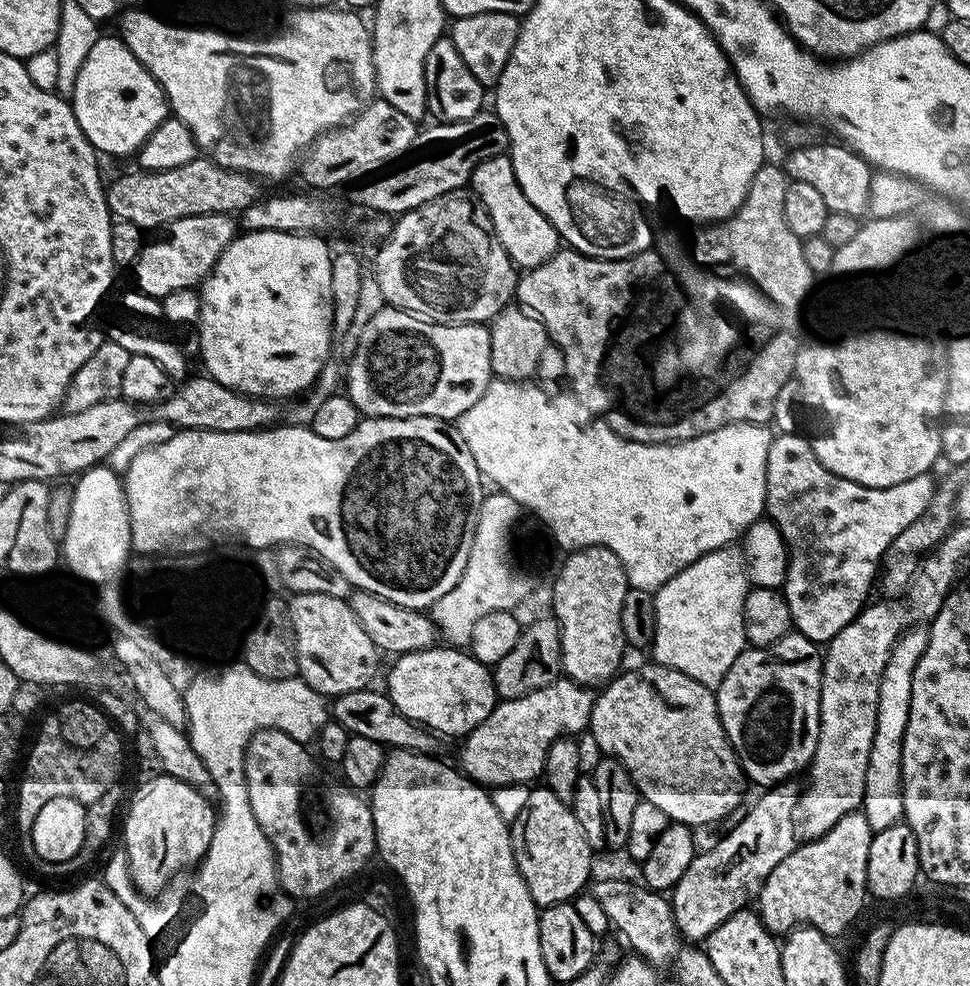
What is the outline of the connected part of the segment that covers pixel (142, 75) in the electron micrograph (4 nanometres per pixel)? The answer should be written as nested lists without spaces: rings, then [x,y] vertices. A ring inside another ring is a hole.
[[[102,34],[94,42],[90,54],[86,54],[86,62],[82,62],[82,70],[78,70],[78,78],[74,82],[74,90],[70,93],[70,103],[74,110],[74,118],[78,126],[82,126],[82,134],[92,143],[97,153],[108,156],[128,156],[137,151],[154,134],[154,130],[164,120],[169,119],[170,109],[164,91],[151,74],[134,58],[134,54],[120,39],[119,35]]]

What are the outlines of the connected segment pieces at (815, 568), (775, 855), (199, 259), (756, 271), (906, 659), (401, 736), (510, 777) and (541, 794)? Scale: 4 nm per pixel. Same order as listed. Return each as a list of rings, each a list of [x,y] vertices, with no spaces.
[[[776,434],[766,454],[766,509],[767,519],[778,526],[788,543],[788,573],[782,589],[790,606],[795,631],[810,638],[816,645],[823,645],[845,628],[869,603],[868,591],[876,576],[876,563],[891,549],[894,538],[926,510],[932,497],[934,480],[931,475],[915,476],[898,486],[871,488],[835,476],[818,458],[807,435]]]
[[[785,782],[765,787],[764,792],[748,808],[748,813],[717,842],[713,848],[697,851],[695,858],[686,866],[686,874],[678,878],[676,887],[671,889],[670,903],[672,906],[672,923],[676,925],[677,933],[684,936],[688,942],[707,941],[711,934],[726,918],[730,918],[736,912],[743,912],[748,904],[759,897],[766,878],[770,878],[770,870],[782,862],[798,846],[796,835],[796,803],[800,800],[801,785]]]
[[[198,214],[190,218],[178,218],[170,222],[156,236],[145,243],[144,249],[136,259],[135,287],[147,296],[163,298],[166,294],[174,294],[174,290],[196,288],[204,283],[211,274],[218,258],[230,246],[230,242],[238,235],[238,224],[232,216],[226,214]]]
[[[765,162],[754,174],[746,190],[746,198],[735,214],[715,224],[697,227],[693,231],[696,233],[685,240],[676,240],[673,244],[660,242],[621,260],[590,258],[564,246],[549,260],[542,262],[542,266],[527,269],[517,279],[515,303],[543,322],[549,341],[561,348],[566,358],[566,380],[572,383],[571,395],[582,401],[593,416],[603,418],[610,430],[634,442],[671,444],[677,440],[693,440],[695,436],[710,434],[727,424],[767,425],[771,421],[774,398],[796,371],[796,356],[802,347],[800,311],[814,283],[810,266],[806,266],[806,257],[802,255],[802,239],[794,234],[794,230],[790,230],[786,222],[786,186],[789,182],[788,175],[779,163]]]
[[[908,630],[897,640],[892,648],[886,670],[880,683],[880,705],[874,730],[874,746],[870,750],[870,762],[866,770],[866,790],[862,811],[866,822],[873,833],[886,830],[890,826],[901,823],[904,818],[902,802],[902,782],[900,781],[900,759],[902,758],[902,742],[906,734],[906,722],[910,714],[910,694],[912,693],[912,675],[920,654],[928,644],[927,631],[912,632]]]
[[[375,687],[359,688],[335,697],[330,704],[331,719],[337,720],[347,732],[362,738],[374,738],[374,742],[384,745],[388,750],[407,750],[410,752],[435,753],[437,733],[415,724],[402,715],[392,700],[383,691],[375,692]]]
[[[562,676],[522,697],[499,701],[485,722],[463,739],[459,769],[469,779],[487,788],[537,781],[543,775],[552,741],[562,735],[576,736],[589,727],[595,697],[591,687]]]
[[[535,788],[529,791],[526,806],[518,810],[518,818],[511,820],[510,831],[516,869],[526,882],[534,903],[545,909],[581,895],[584,883],[586,886],[593,879],[594,849],[586,842],[586,834],[582,834],[582,826],[578,826],[578,818],[574,818],[571,807],[549,788]]]

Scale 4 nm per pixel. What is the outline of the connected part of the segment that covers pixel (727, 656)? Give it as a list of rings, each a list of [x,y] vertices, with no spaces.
[[[729,546],[702,554],[698,562],[690,562],[670,582],[656,589],[654,602],[654,630],[652,631],[651,659],[668,668],[682,670],[690,678],[702,682],[702,686],[717,689],[722,678],[734,666],[734,662],[744,651],[744,603],[750,591],[748,573],[744,570],[744,554],[739,547]]]

